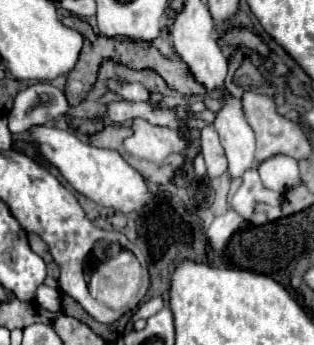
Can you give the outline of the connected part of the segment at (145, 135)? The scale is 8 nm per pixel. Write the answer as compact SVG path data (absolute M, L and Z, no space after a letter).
M134 118L132 130L132 140L126 140L128 150L134 156L150 162L162 162L170 154L184 154L190 144L186 138L186 124L180 124L178 128L168 128L150 124L144 118Z

